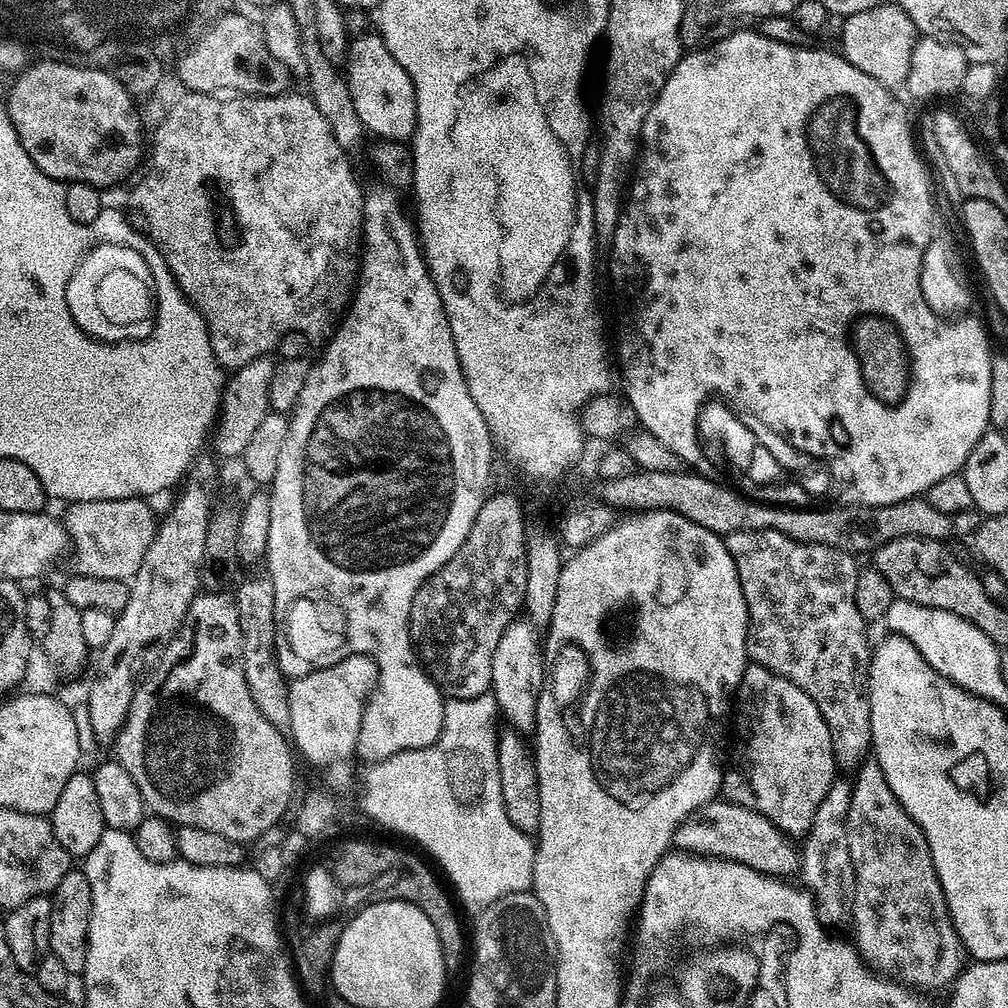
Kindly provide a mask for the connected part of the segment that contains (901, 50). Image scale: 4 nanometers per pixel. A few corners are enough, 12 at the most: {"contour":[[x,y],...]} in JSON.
{"contour":[[895,2],[843,24],[839,51],[896,90],[918,33]]}

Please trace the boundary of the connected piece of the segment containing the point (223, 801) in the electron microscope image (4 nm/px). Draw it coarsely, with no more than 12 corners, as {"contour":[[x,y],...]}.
{"contour":[[201,591],[115,759],[176,826],[247,845],[289,815],[293,745]]}

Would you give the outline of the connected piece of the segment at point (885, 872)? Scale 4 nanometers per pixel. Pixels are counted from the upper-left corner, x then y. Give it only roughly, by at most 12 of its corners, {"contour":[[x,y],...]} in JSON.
{"contour":[[855,769],[846,842],[864,963],[916,990],[966,967],[918,822]]}

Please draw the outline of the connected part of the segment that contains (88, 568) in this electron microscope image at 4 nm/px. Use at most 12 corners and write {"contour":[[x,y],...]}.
{"contour":[[135,496],[67,505],[79,575],[131,581],[158,516]]}

